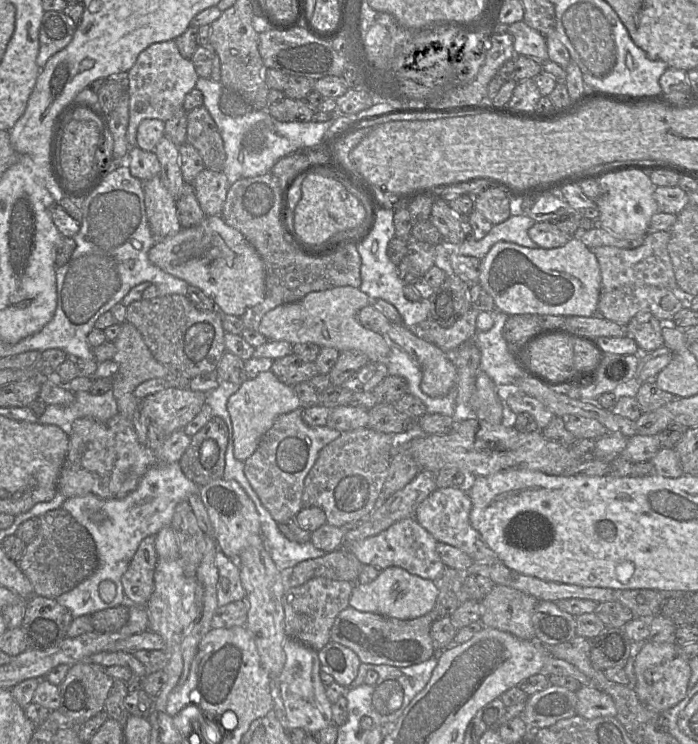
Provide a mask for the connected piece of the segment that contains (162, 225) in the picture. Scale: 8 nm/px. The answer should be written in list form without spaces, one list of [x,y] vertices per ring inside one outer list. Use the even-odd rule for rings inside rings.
[[[160,175],[143,181],[146,215],[156,240],[176,234],[181,228],[177,215],[176,199],[161,182]]]

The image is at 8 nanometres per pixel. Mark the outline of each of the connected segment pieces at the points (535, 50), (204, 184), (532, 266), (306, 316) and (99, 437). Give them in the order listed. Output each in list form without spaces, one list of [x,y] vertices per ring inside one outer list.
[[[523,20],[509,25],[508,33],[513,36],[516,55],[529,56],[540,62],[549,59],[546,37],[529,27]]]
[[[205,168],[195,178],[193,187],[206,216],[221,216],[230,184],[223,172]]]
[[[576,237],[562,247],[552,249],[530,249],[499,241],[481,260],[478,284],[491,295],[496,309],[508,315],[590,317],[598,313],[601,272],[591,249]]]
[[[339,286],[323,291],[313,291],[302,299],[291,303],[281,304],[268,311],[261,319],[258,331],[266,337],[268,341],[286,341],[290,344],[315,343],[320,347],[335,348],[339,352],[344,350],[358,350],[364,353],[370,362],[387,362],[391,343],[385,335],[374,332],[363,327],[357,321],[358,311],[366,305],[373,303],[367,294],[359,288],[352,286]]]
[[[120,413],[107,422],[78,418],[73,422],[68,438],[68,452],[59,475],[57,492],[67,498],[94,494],[103,499],[121,499],[137,488],[150,468],[179,462],[191,441],[183,430],[178,430],[167,436],[161,449],[153,451],[138,441],[133,422]]]

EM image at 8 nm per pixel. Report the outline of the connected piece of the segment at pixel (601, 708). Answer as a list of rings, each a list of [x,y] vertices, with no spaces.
[[[580,686],[575,692],[577,696],[576,714],[585,719],[601,716],[615,716],[615,703],[611,696],[593,686]]]

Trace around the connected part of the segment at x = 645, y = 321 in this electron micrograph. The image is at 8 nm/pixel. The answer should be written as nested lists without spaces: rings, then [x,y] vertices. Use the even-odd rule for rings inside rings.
[[[639,312],[636,314],[626,326],[626,334],[635,340],[639,347],[640,353],[652,352],[664,345],[664,339],[661,329],[664,327],[664,322],[658,320],[649,312]]]

